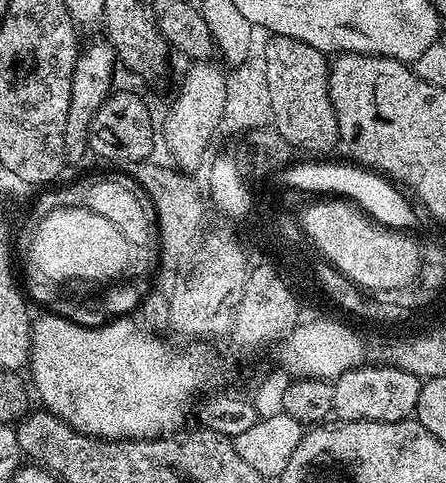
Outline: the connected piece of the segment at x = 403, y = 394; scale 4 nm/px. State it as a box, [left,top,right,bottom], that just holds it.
[333,366,422,422]

